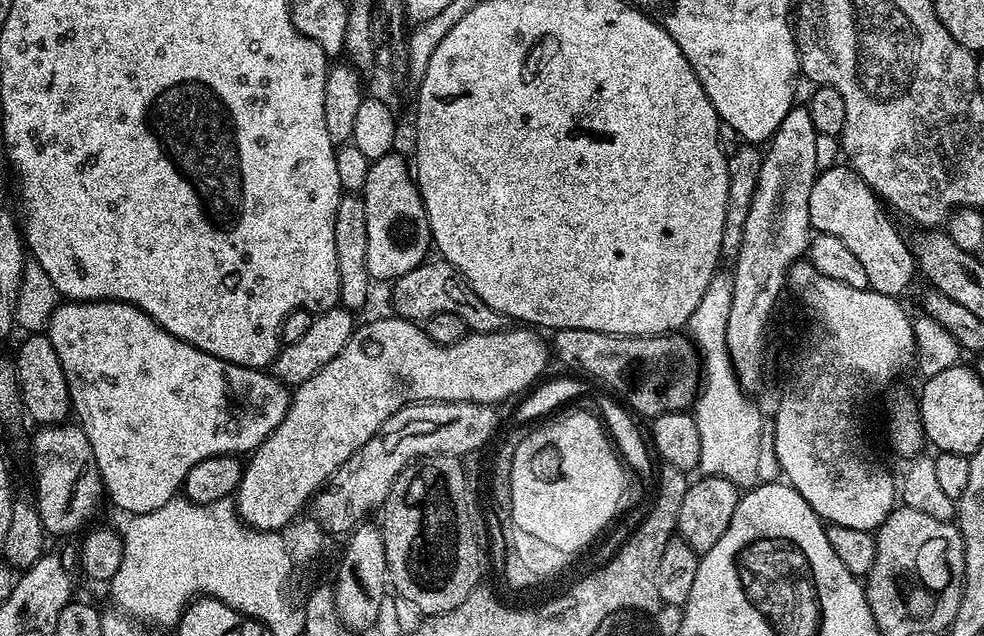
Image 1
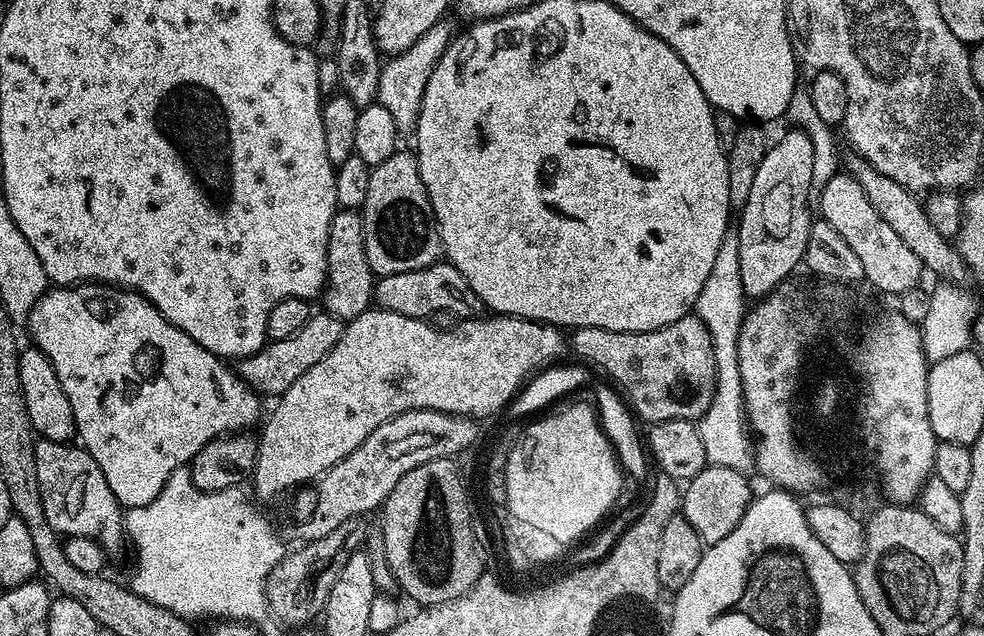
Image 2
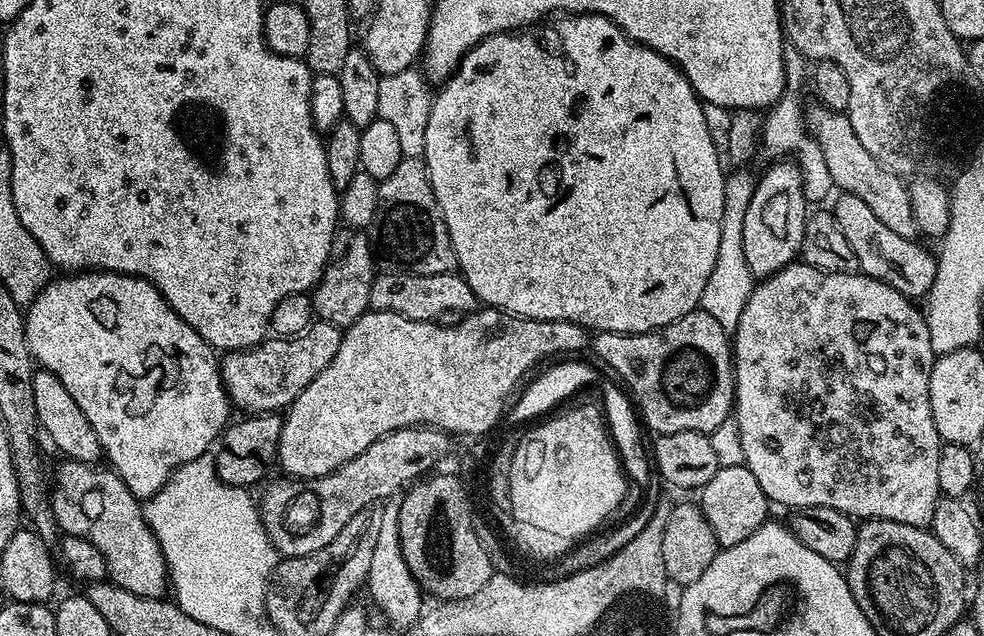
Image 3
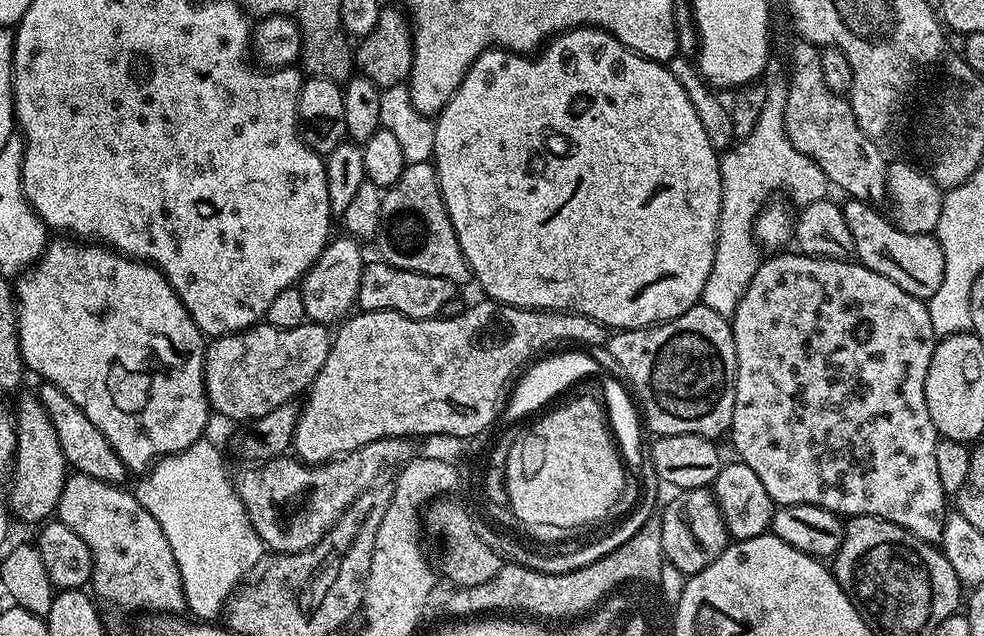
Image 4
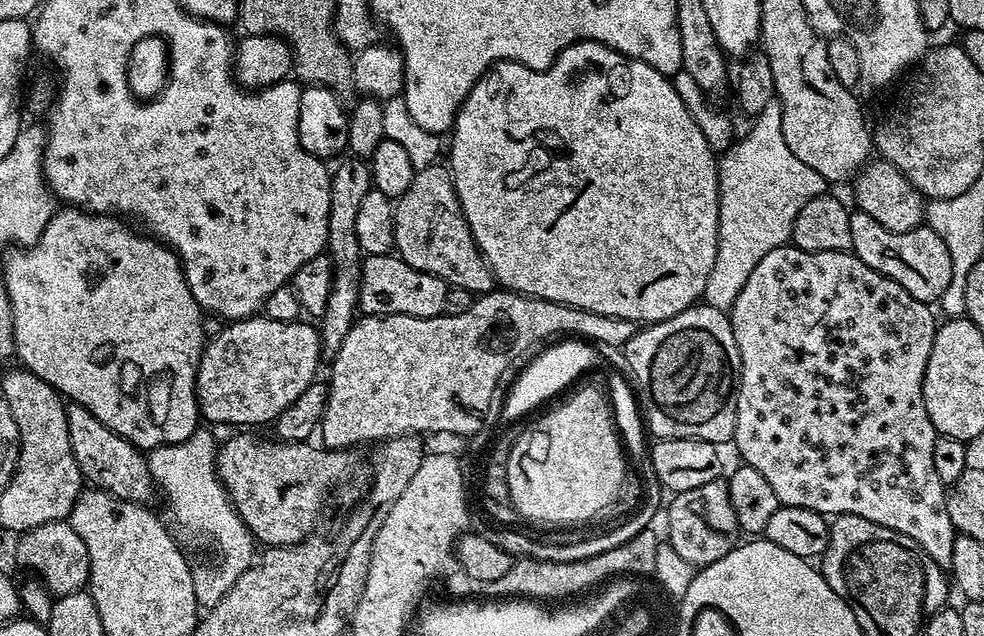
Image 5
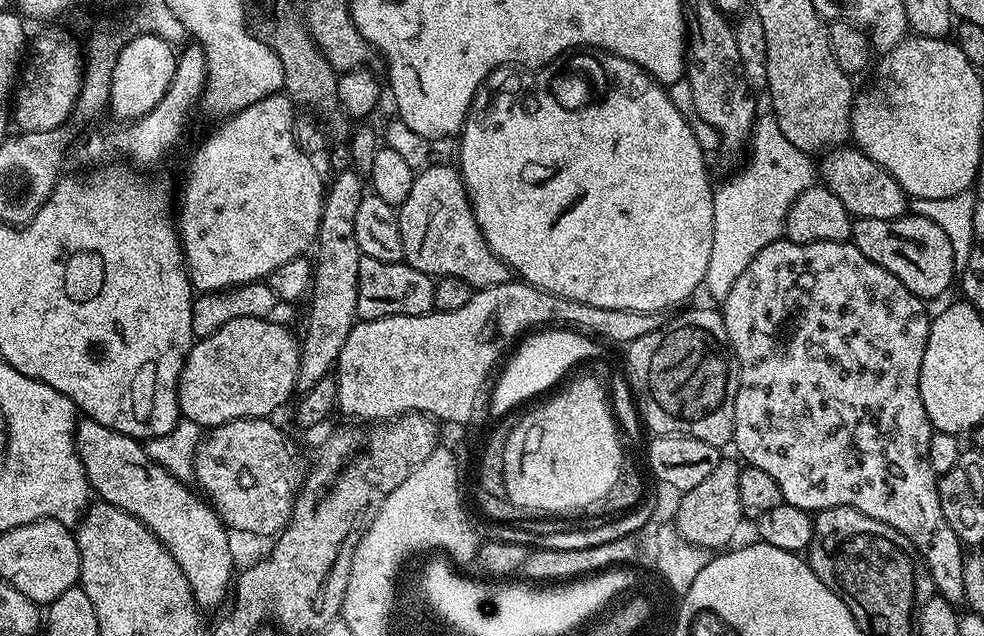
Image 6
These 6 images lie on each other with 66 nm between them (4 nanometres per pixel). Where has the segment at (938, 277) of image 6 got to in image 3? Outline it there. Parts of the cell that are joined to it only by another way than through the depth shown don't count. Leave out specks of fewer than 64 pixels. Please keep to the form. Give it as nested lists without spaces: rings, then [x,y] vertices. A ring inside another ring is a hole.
[[[840,194],[835,197],[836,208],[834,215],[840,229],[846,234],[846,242],[850,242],[850,250],[860,263],[859,271],[865,276],[873,276],[898,290],[903,296],[909,298],[927,297],[928,291],[934,286],[936,277],[937,257],[932,256],[923,248],[916,244],[915,239],[907,240],[902,238],[902,234],[894,234],[886,222],[882,222],[874,215],[874,210],[862,202],[862,198]]]

